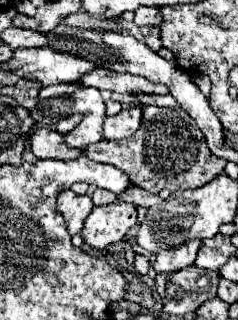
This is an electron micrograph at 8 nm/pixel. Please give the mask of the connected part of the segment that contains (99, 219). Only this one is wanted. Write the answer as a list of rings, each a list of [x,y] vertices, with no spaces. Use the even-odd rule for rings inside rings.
[[[115,200],[107,206],[95,206],[87,216],[87,222],[81,230],[85,242],[97,250],[107,248],[109,244],[121,242],[123,236],[137,224],[137,206]]]

